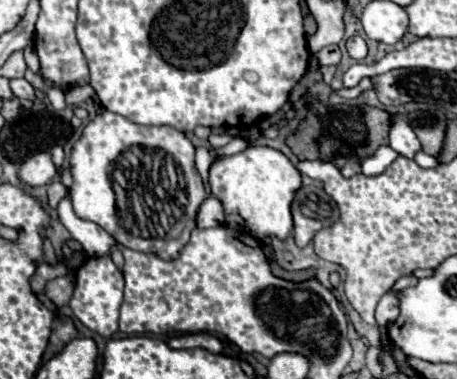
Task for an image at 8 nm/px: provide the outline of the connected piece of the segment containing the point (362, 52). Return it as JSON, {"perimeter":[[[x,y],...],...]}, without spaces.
{"perimeter":[[[350,37],[346,41],[346,51],[350,57],[366,57],[368,55],[368,47],[362,37]]]}

